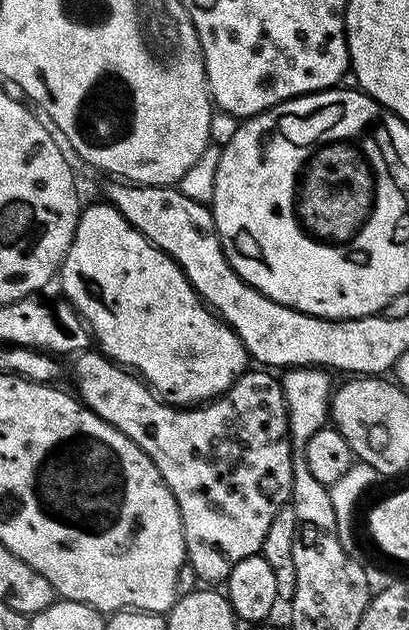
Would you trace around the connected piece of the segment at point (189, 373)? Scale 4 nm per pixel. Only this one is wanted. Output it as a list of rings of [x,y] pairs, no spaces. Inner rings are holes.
[[[85,205],[81,209],[74,240],[58,266],[58,283],[64,293],[61,295],[80,313],[100,353],[143,378],[172,405],[199,406],[225,394],[250,366],[248,350],[242,340],[223,318],[205,306],[169,254],[138,233],[115,206],[103,205]]]

